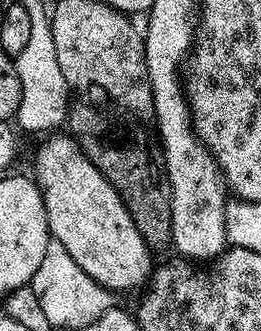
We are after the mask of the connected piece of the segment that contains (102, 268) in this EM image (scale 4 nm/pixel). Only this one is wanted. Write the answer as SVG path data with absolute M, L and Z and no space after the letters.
M50 134L34 156L33 179L44 198L44 210L48 218L50 235L60 242L64 250L99 284L111 293L126 292L129 288L141 289L150 279L152 249L140 238L140 230L132 222L125 202L116 190L92 166L82 153L82 147L69 135Z

